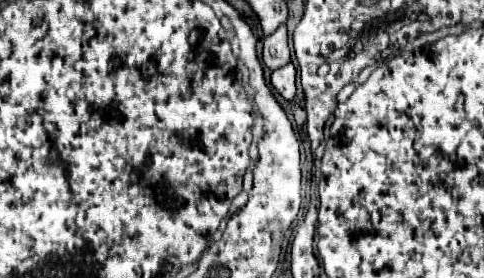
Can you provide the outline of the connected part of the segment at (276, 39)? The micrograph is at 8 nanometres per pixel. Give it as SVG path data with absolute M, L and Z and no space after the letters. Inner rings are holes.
M281 25L275 33L265 37L263 41L263 61L269 69L283 67L289 63L289 47L287 47L287 29Z

